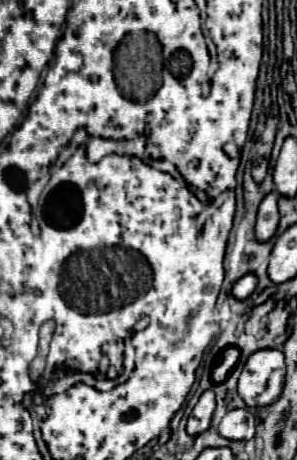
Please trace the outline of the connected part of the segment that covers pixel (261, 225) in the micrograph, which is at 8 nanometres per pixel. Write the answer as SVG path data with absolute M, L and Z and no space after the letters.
M269 193L261 201L261 205L259 205L257 225L255 225L255 237L257 237L257 241L261 241L261 243L269 241L275 235L275 231L277 231L277 223L279 223L277 193Z

